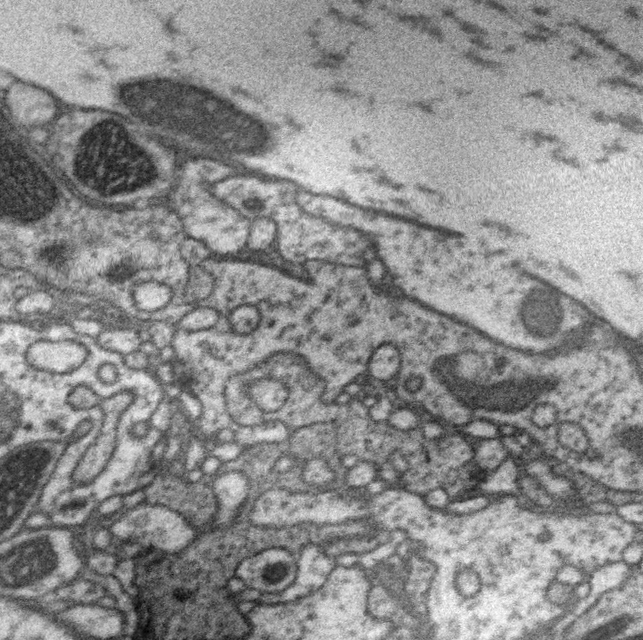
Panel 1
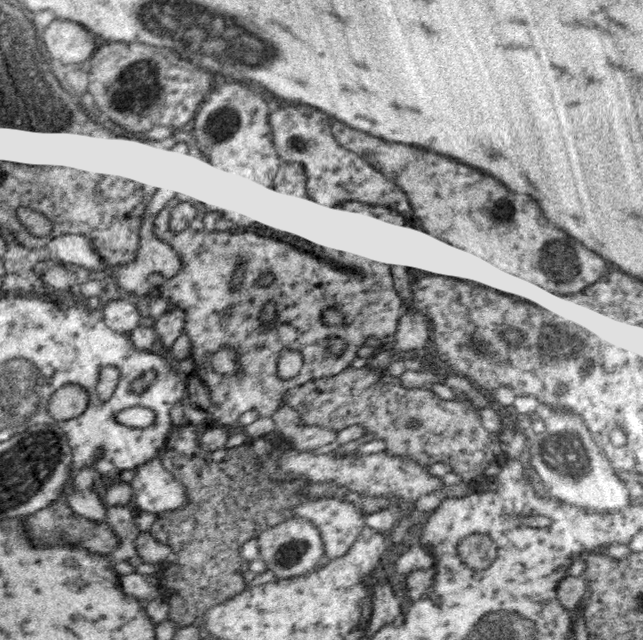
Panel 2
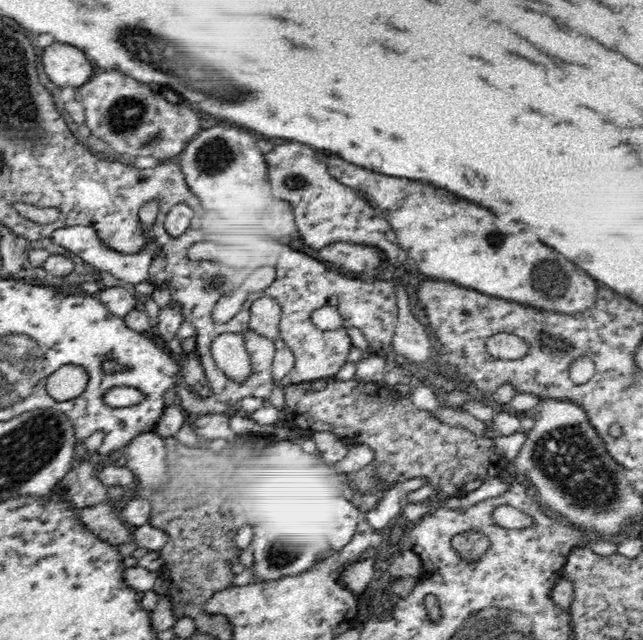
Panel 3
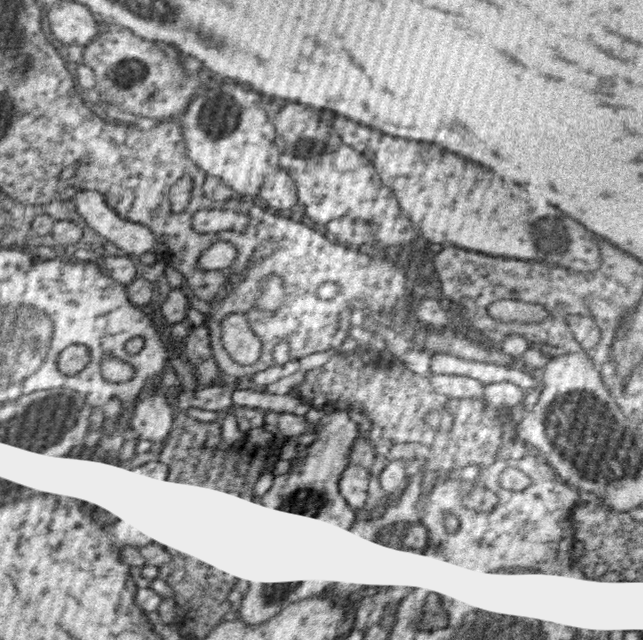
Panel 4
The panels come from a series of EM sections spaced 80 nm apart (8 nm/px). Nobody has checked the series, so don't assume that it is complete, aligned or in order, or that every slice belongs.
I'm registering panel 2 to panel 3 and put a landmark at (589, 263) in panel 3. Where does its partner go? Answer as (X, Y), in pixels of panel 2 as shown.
(594, 238)

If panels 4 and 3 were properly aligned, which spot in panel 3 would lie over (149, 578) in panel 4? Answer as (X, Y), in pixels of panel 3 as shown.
(146, 554)

